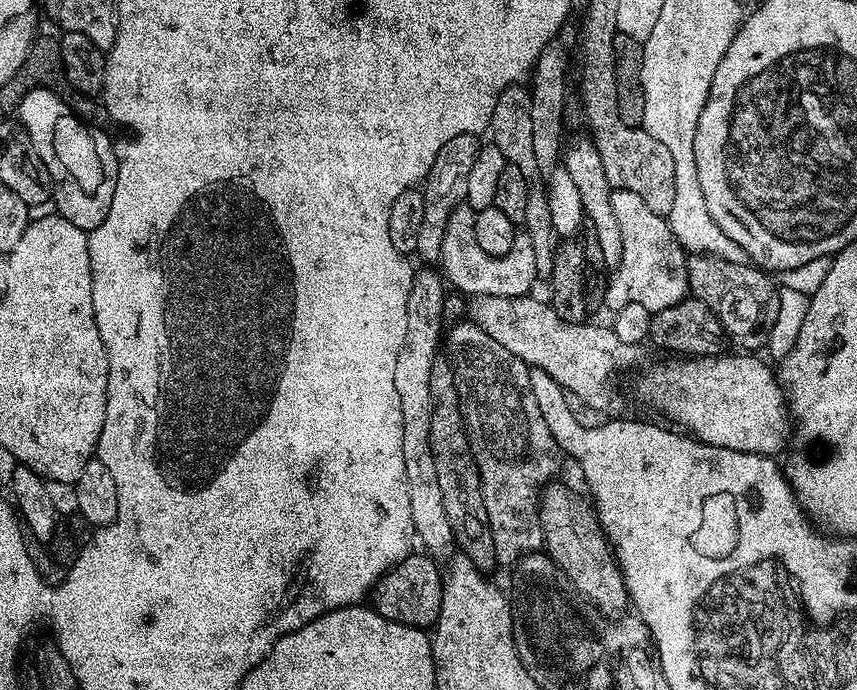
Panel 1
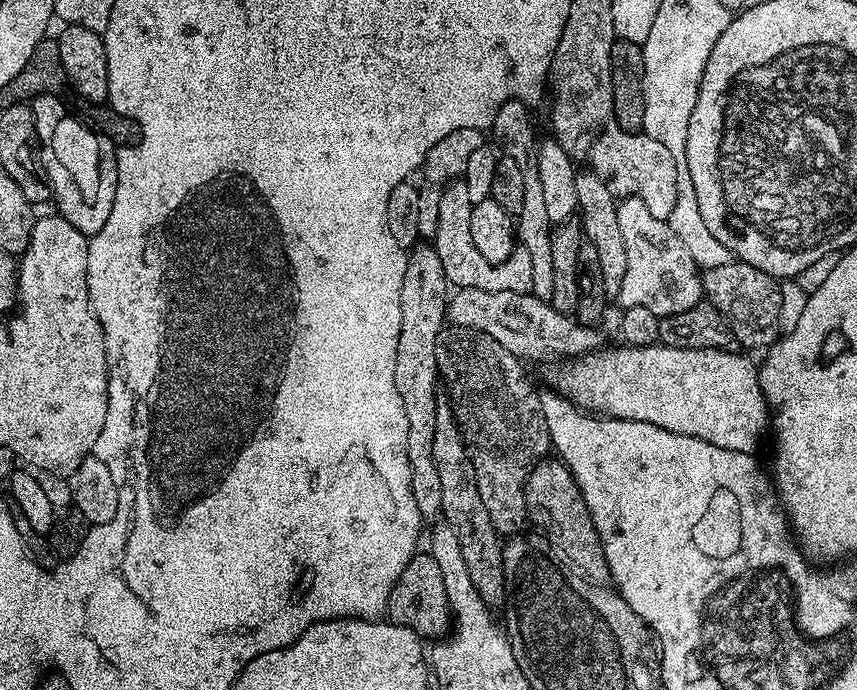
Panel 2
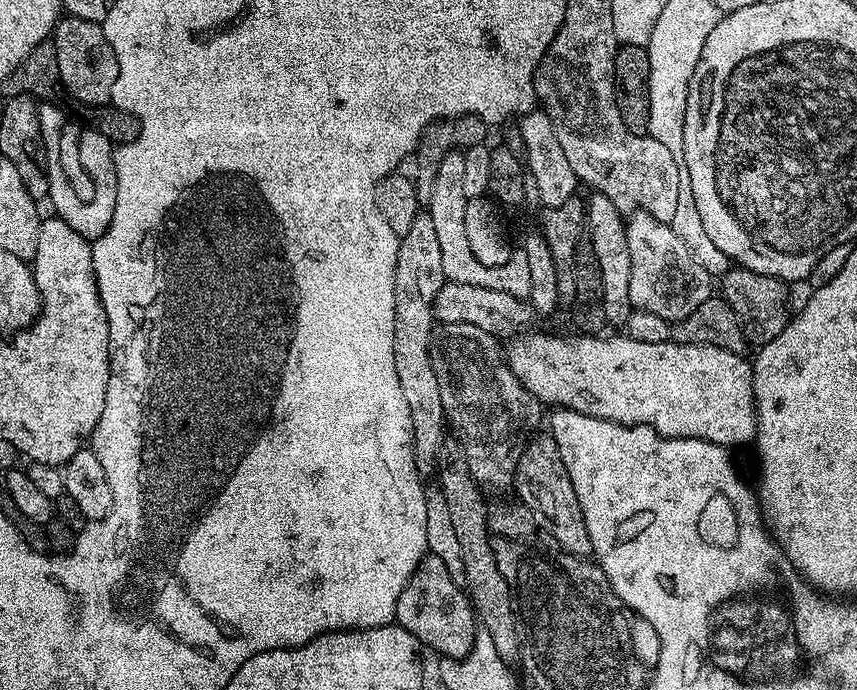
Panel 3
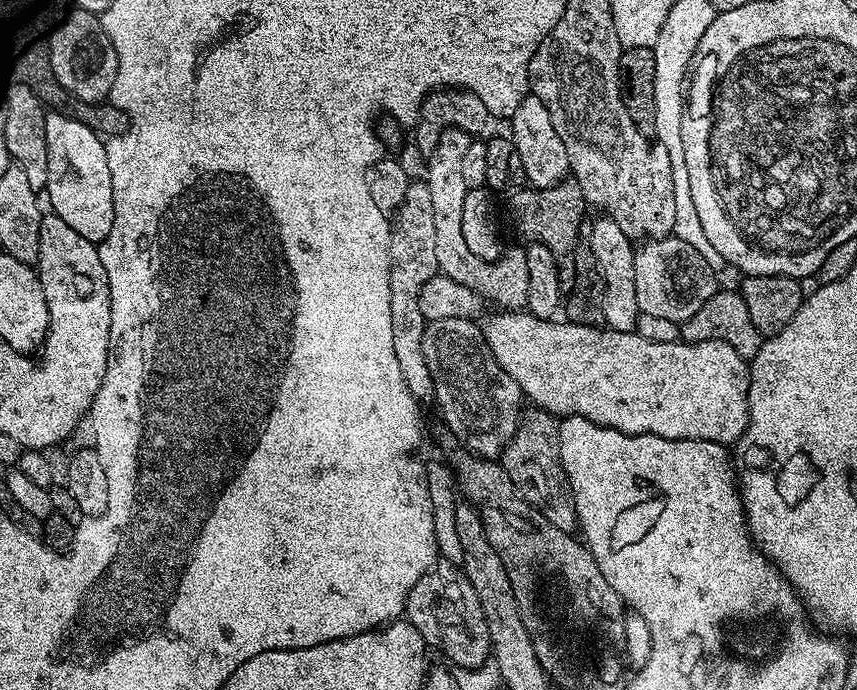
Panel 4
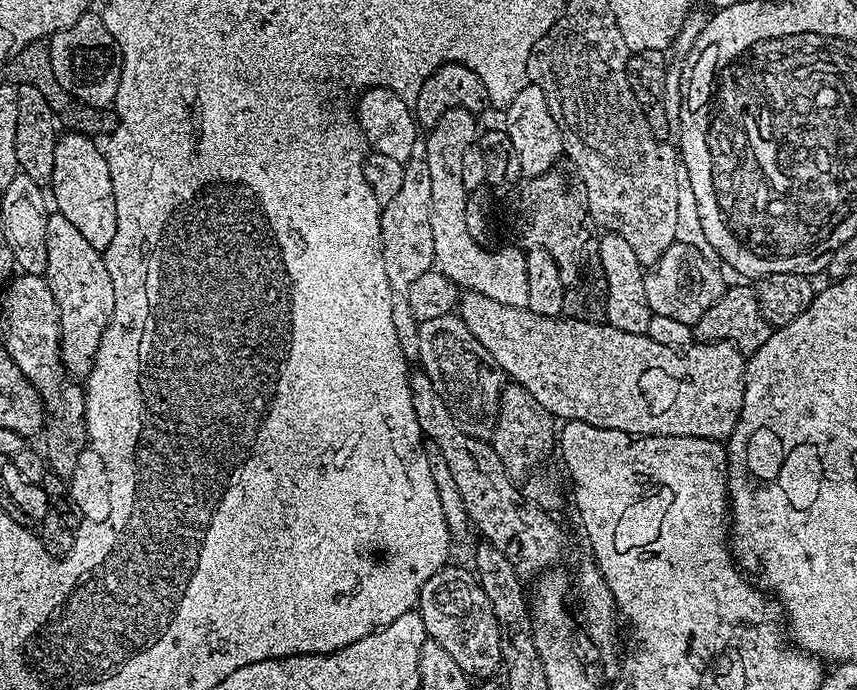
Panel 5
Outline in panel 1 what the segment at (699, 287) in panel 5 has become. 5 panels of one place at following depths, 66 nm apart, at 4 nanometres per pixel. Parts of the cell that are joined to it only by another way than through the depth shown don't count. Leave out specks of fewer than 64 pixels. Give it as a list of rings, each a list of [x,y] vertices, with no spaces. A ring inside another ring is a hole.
[[[615,189],[610,203],[622,230],[622,258],[611,273],[612,286],[605,287],[603,307],[617,313],[627,303],[637,303],[653,314],[682,302],[689,295],[688,261],[667,219],[650,210],[650,206],[630,190]]]

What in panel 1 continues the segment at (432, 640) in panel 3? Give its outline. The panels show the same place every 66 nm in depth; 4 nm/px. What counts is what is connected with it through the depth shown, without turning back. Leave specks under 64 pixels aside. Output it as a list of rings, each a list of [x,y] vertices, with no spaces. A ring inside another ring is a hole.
[[[409,554],[405,560],[398,562],[379,580],[370,593],[370,604],[371,607],[375,608],[376,613],[390,622],[408,624],[412,628],[427,629],[429,626],[435,625],[437,618],[440,617],[440,607],[444,597],[444,582],[442,570],[436,566],[437,561],[433,557],[427,554],[416,555]]]

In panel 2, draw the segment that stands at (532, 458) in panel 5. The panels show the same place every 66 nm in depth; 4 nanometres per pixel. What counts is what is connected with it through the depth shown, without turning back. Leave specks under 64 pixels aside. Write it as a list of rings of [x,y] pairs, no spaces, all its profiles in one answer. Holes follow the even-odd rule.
[[[550,458],[537,464],[526,482],[524,493],[531,523],[536,523],[544,531],[543,539],[551,546],[552,555],[589,581],[607,581],[608,563],[594,526],[593,513],[586,506],[583,487],[577,484],[572,471],[565,467],[563,461]]]

